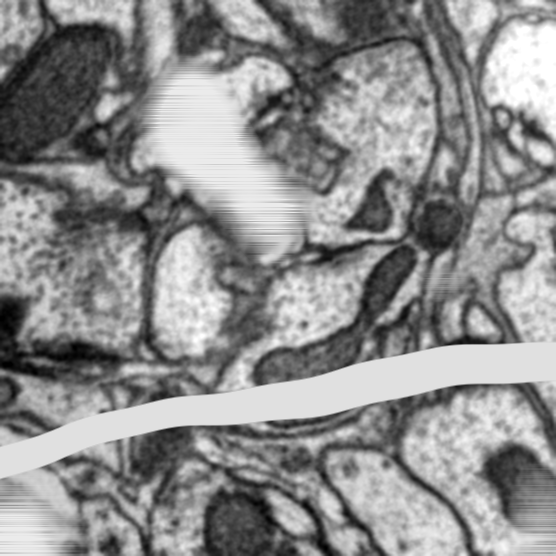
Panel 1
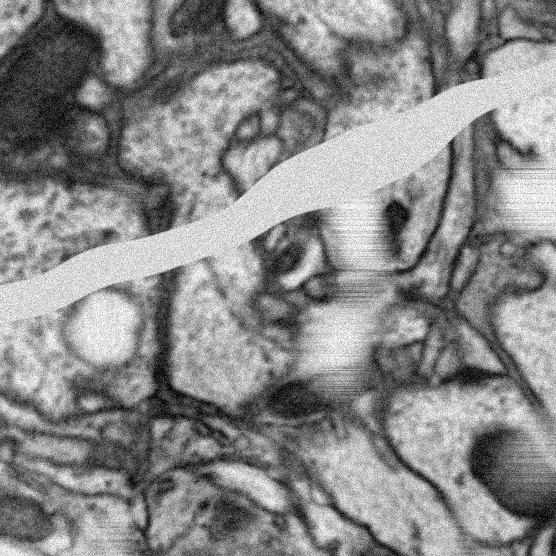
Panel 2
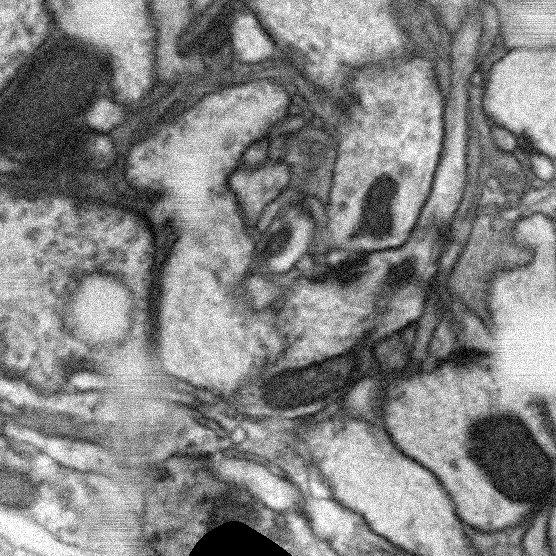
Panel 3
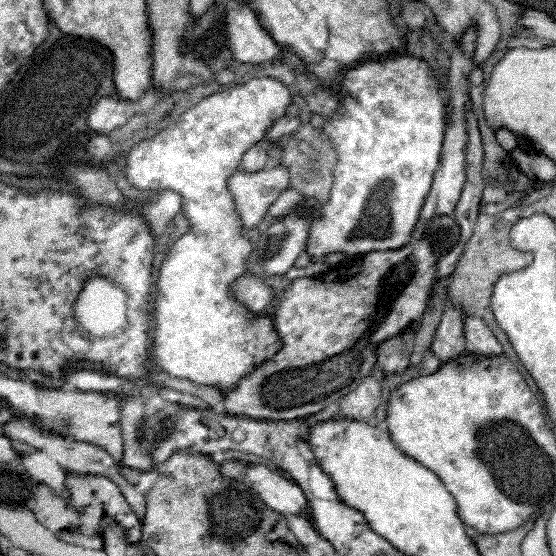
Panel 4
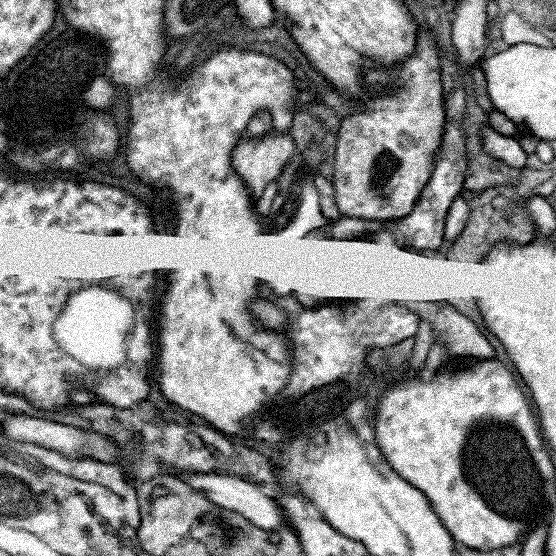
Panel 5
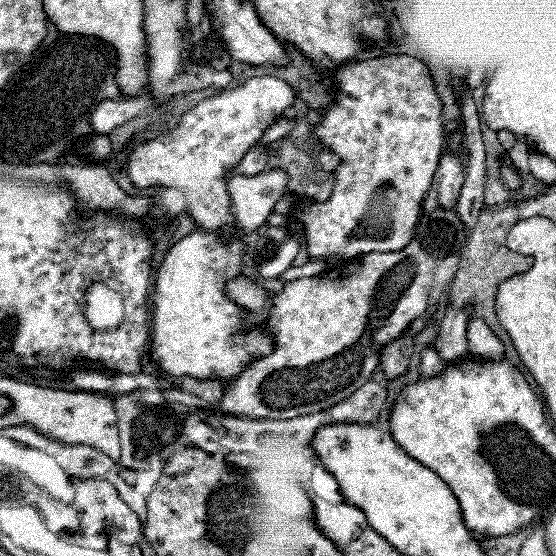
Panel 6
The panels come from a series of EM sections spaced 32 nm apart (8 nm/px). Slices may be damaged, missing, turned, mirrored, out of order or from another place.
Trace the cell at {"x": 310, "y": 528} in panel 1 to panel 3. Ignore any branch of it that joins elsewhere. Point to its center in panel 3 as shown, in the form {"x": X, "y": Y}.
{"x": 281, "y": 495}

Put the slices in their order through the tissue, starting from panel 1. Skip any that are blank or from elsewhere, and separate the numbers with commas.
1, 6, 4, 3, 2, 5

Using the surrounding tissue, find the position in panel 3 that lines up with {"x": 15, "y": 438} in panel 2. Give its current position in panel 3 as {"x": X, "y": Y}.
{"x": 5, "y": 411}

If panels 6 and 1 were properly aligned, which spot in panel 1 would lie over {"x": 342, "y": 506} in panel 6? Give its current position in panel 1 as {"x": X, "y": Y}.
{"x": 346, "y": 526}

